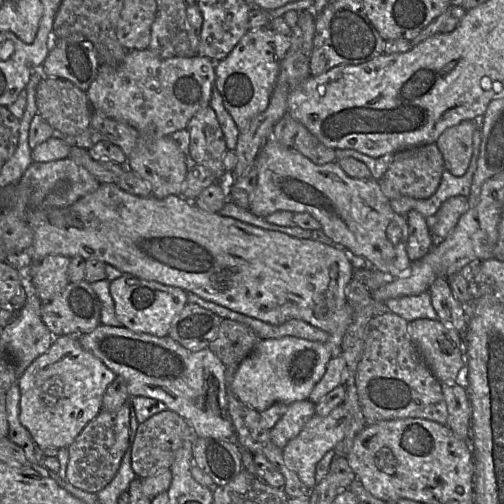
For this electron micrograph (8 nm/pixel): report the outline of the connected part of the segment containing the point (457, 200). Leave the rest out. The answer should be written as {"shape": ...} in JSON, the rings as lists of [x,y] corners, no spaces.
{"shape":[[[455,196],[446,200],[437,213],[432,218],[428,218],[433,237],[436,240],[448,237],[467,208],[468,199],[465,196]]]}

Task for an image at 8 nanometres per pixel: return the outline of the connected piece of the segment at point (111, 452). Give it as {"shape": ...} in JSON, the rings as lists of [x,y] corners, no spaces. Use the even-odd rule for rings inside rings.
{"shape":[[[130,405],[101,411],[68,446],[67,481],[88,493],[98,494],[115,477],[127,450],[130,436]]]}

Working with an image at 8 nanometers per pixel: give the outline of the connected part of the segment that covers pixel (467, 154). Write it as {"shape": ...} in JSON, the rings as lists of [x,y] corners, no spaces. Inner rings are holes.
{"shape":[[[475,120],[463,121],[445,130],[436,141],[446,170],[454,176],[463,176],[470,165],[475,130]]]}

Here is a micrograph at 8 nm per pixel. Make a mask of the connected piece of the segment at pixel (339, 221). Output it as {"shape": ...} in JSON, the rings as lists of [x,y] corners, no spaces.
{"shape":[[[272,137],[261,148],[255,165],[257,185],[248,209],[254,215],[264,218],[282,210],[309,213],[319,221],[329,238],[369,266],[394,278],[410,269],[412,262],[407,254],[409,226],[406,216],[392,209],[391,200],[383,193],[378,180],[352,178],[336,161],[314,164]]]}

